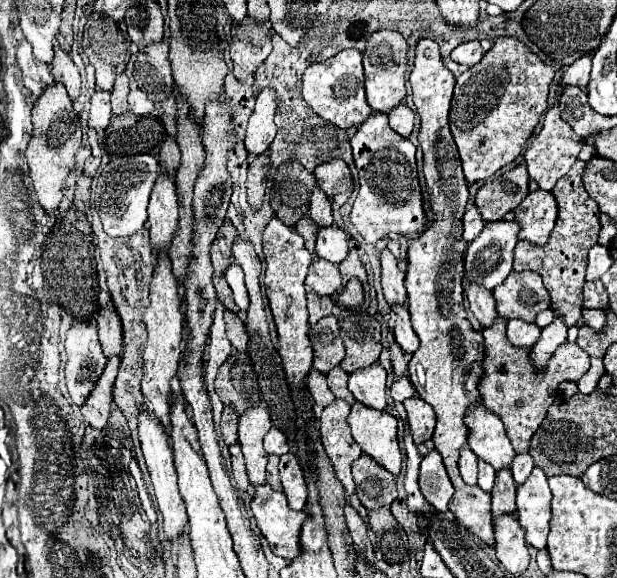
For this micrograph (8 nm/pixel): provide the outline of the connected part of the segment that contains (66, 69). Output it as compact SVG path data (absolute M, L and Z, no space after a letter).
M55 47L55 59L53 59L53 65L51 65L51 73L53 73L55 81L59 81L59 83L65 85L71 101L75 101L81 95L81 77L79 77L79 71L77 71L73 59L69 57L69 53L65 53L59 47Z

